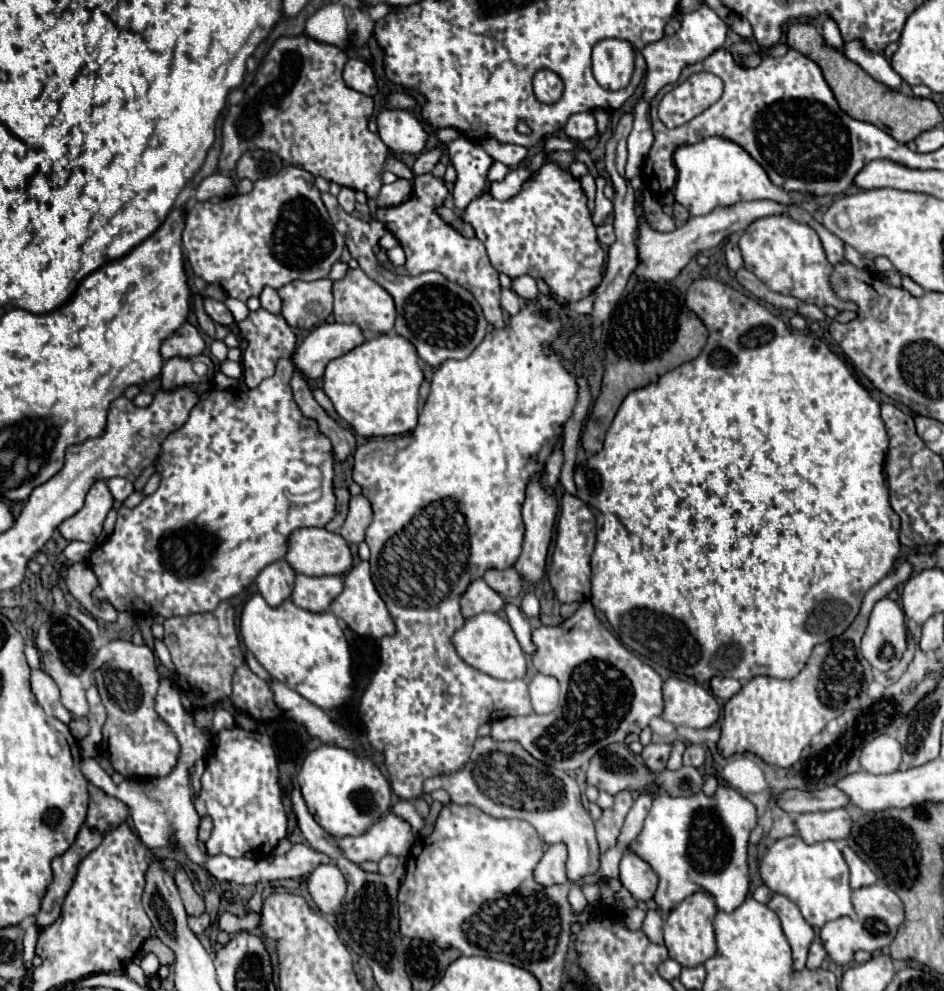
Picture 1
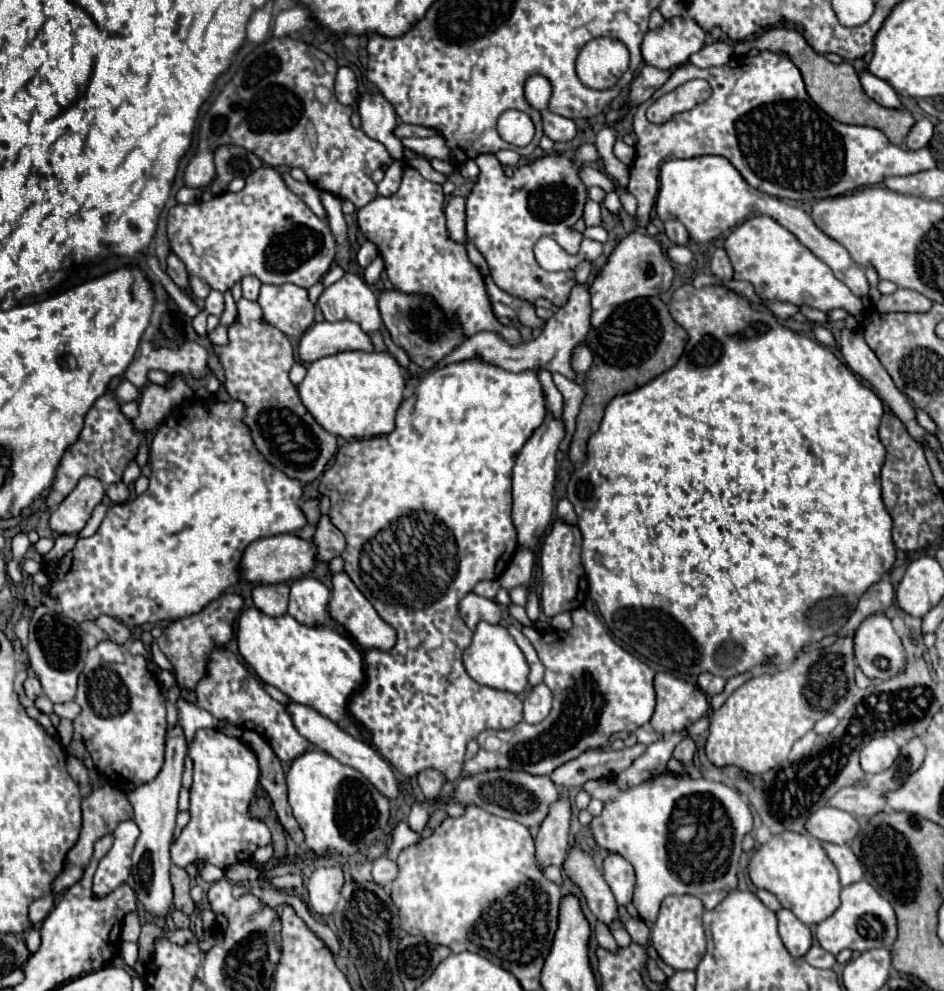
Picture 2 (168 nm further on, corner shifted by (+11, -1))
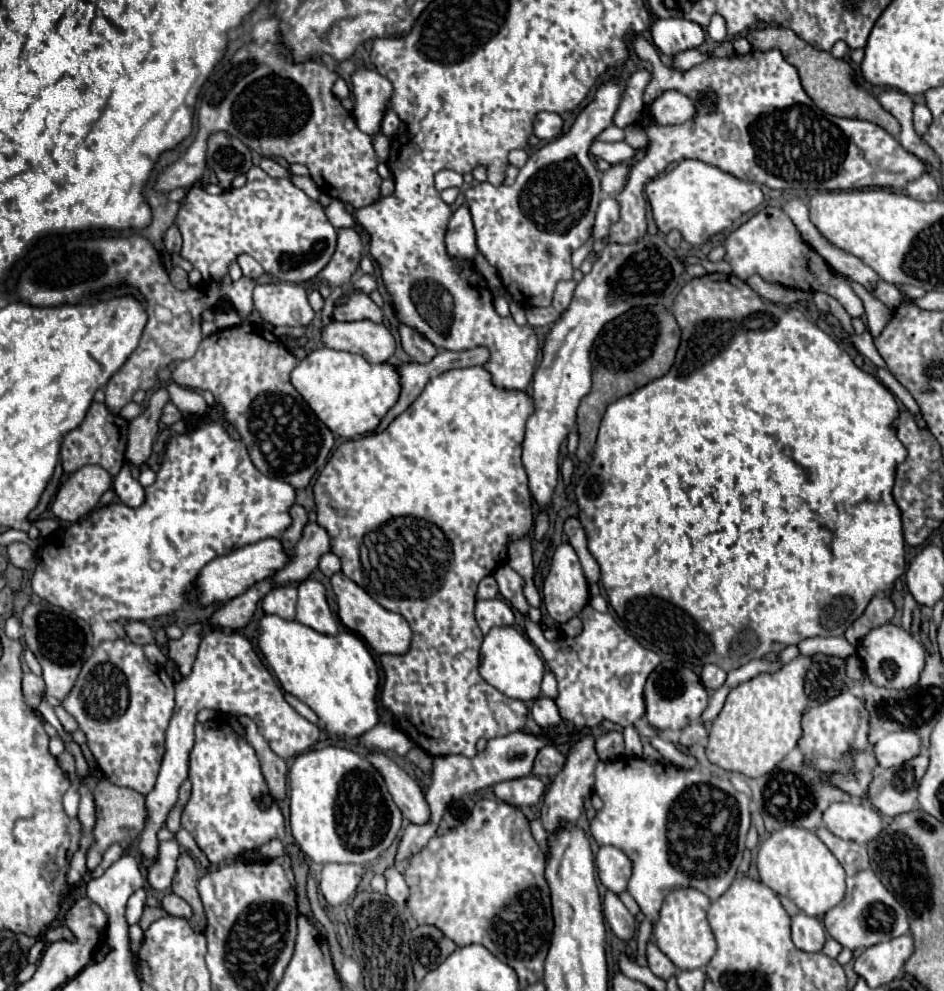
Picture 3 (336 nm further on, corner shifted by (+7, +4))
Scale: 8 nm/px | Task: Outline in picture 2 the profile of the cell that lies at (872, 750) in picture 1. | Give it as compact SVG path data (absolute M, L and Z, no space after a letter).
M877 737L861 751L861 767L867 773L881 773L893 765L899 755L899 745L891 737Z

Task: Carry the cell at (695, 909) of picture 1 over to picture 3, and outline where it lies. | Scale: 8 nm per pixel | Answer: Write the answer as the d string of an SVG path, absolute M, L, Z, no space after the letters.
M679 888L667 894L661 916L655 924L655 942L659 950L681 970L703 968L715 954L715 938L707 922L707 910L711 900L695 888Z

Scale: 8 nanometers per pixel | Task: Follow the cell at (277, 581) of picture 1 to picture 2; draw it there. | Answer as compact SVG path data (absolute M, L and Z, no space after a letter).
M275 583L275 585L257 585L253 589L253 603L265 615L285 615L289 603L289 585Z

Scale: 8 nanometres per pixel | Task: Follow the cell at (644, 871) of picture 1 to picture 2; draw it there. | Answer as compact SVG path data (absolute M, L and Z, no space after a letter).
M609 853L603 859L603 877L611 887L619 905L631 903L633 887L635 887L635 871L629 861L625 861L617 853Z

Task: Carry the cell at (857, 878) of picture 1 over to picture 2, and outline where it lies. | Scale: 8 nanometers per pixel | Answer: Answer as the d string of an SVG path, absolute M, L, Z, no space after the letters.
M823 843L823 849L827 851L827 857L833 861L833 865L839 871L841 885L847 887L849 883L863 879L863 869L859 865L859 859L855 857L853 849L849 845L835 845L835 843Z

